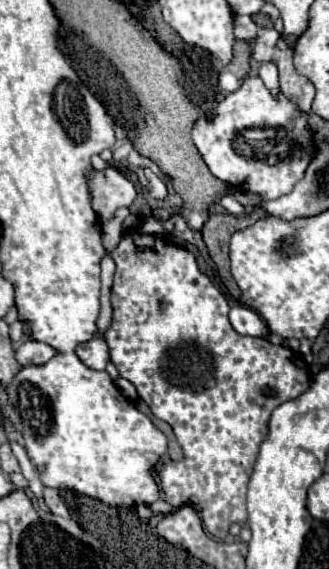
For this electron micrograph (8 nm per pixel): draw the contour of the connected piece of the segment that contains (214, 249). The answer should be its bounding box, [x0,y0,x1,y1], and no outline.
[202,207,268,299]

